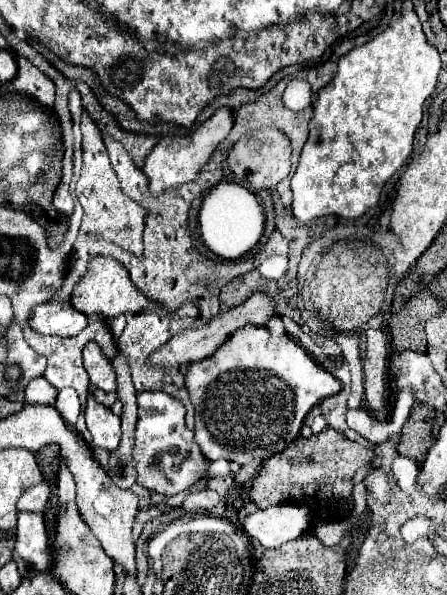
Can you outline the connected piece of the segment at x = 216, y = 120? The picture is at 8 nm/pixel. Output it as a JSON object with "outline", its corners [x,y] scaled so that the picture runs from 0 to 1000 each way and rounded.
{"outline":[[[488,182],[452,212],[443,212],[434,222],[430,222],[430,235],[425,242],[407,245],[407,249],[385,249],[385,235],[380,232],[367,232],[358,235],[340,255],[331,259],[327,266],[327,276],[318,282],[318,289],[331,296],[336,303],[336,319],[340,326],[362,326],[367,319],[380,319],[380,316],[398,316],[425,303],[438,299],[438,292],[452,286],[452,279],[465,272],[470,259],[483,252],[483,245],[510,229],[515,215],[523,208],[523,195],[519,195],[519,185],[515,182]]]}

